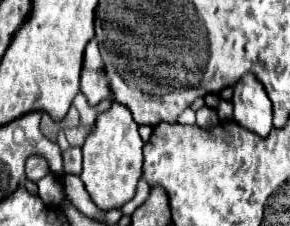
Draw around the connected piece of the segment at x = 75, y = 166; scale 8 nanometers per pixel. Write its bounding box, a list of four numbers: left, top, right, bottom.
[64,148,82,174]

